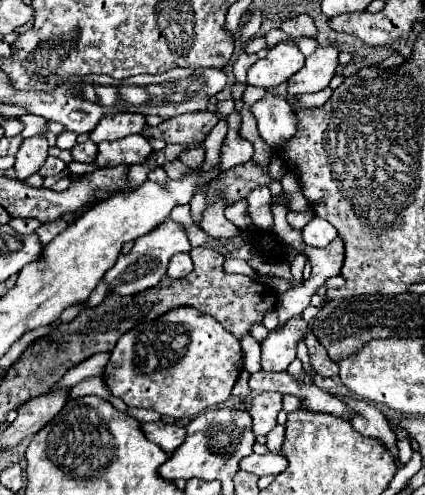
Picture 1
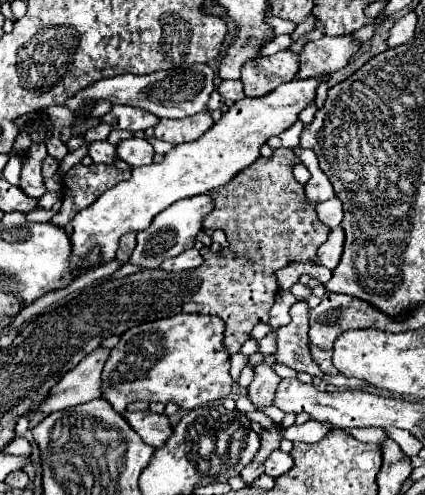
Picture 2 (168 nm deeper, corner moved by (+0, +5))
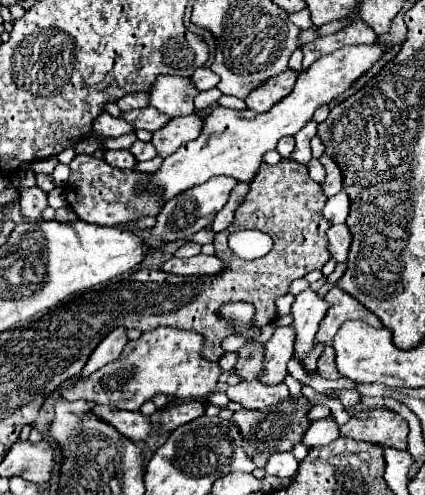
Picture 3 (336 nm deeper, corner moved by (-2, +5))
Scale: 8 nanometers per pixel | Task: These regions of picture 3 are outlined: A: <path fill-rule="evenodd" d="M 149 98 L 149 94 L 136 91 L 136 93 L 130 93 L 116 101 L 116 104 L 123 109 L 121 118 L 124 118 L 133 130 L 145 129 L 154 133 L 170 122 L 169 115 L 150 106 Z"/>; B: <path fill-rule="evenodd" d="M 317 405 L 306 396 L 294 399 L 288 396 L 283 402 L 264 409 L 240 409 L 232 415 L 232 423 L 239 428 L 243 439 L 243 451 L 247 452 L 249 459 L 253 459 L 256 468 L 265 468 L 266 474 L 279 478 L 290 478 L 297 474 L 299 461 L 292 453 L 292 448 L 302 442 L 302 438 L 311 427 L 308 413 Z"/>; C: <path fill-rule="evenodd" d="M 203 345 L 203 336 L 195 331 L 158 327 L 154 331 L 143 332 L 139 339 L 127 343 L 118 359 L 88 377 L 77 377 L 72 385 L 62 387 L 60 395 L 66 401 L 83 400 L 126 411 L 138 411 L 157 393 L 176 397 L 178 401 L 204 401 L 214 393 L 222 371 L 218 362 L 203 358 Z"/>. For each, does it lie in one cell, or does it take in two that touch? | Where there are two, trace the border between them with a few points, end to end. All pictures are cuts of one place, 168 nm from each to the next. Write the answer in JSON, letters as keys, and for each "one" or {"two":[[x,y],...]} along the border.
{"A":{"two":[[149,106],[146,105],[122,111]]},"B":{"two":[[289,452],[281,451],[274,453],[265,462],[265,467]]},"C":"one"}

